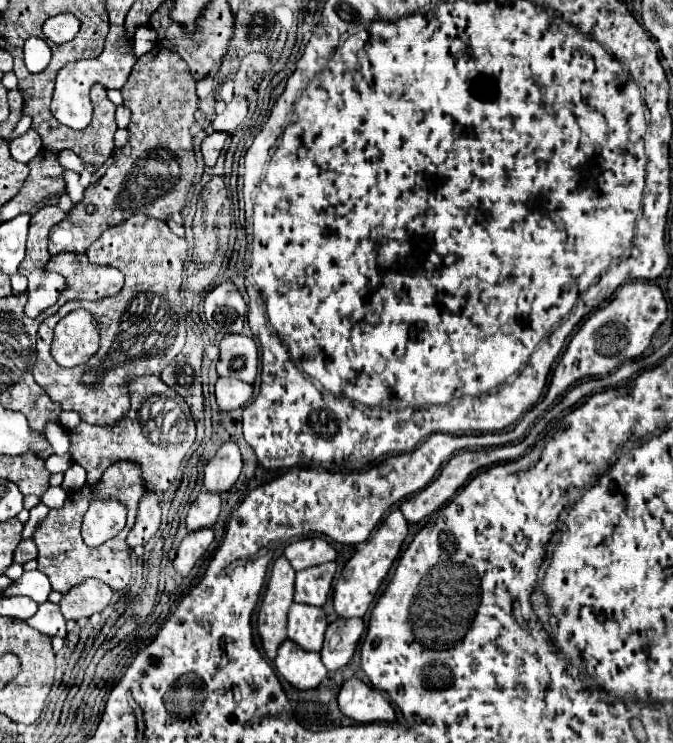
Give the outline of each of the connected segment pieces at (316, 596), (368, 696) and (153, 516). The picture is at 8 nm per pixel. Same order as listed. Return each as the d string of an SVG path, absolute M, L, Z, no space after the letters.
M329 561L325 565L315 565L313 569L297 571L295 601L319 607L325 605L331 591L333 575L335 575L335 561Z
M349 679L339 691L339 709L345 717L357 723L393 721L395 711L381 691L363 683L361 679Z
M147 493L141 503L139 503L139 513L133 529L129 531L127 545L137 547L145 545L159 529L159 519L161 519L161 509L159 509L159 499L155 493Z

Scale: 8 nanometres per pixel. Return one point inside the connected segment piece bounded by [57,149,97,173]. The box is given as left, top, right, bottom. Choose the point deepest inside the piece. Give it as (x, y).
(69, 160)

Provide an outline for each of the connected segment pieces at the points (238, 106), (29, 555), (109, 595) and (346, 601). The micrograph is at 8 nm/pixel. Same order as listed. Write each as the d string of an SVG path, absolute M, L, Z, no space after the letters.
M235 95L231 103L227 103L225 111L219 113L213 119L213 129L215 131L225 131L225 133L233 133L245 119L247 115L247 99Z
M27 539L27 541L21 541L15 549L15 563L19 565L25 565L27 561L33 561L37 559L37 547L33 543L33 539Z
M85 579L83 583L71 587L63 601L59 603L65 619L83 619L93 613L103 611L113 599L113 589L99 579Z
M397 509L397 511L389 513L389 517L381 523L381 527L363 543L361 549L355 551L355 555L343 567L343 573L335 583L333 605L335 605L335 611L339 617L363 617L367 613L381 581L387 577L393 561L399 555L399 549L407 535L407 529L409 529L409 523L403 517L403 513Z

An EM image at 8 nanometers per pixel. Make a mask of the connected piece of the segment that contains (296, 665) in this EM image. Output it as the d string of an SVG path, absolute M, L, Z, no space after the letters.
M285 641L279 647L279 653L275 657L275 667L297 689L313 689L327 675L321 655L305 653L305 649L293 645L293 641Z

